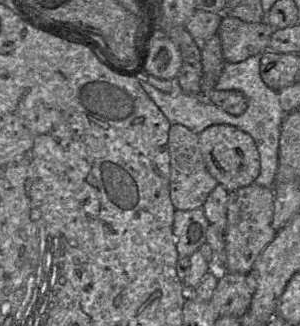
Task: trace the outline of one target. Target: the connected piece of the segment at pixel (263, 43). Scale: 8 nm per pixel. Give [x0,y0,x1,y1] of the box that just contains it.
[217,16,273,63]

